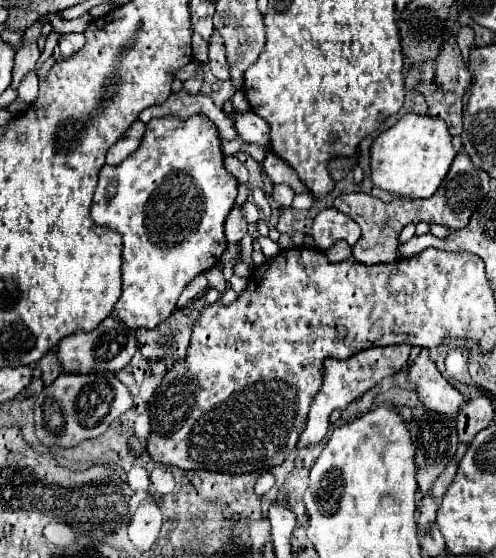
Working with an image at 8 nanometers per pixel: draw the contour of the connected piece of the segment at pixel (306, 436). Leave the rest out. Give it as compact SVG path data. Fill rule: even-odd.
M387 345L387 347L371 347L371 349L365 349L365 351L359 351L357 355L349 357L345 361L327 359L325 361L327 371L325 371L323 389L315 395L315 401L311 405L309 419L307 419L307 429L299 437L297 447L307 447L307 445L321 443L321 439L329 431L331 411L333 409L345 409L351 401L355 401L357 397L361 397L363 393L373 389L381 379L393 377L395 373L399 373L409 359L409 351L411 351L411 345Z

